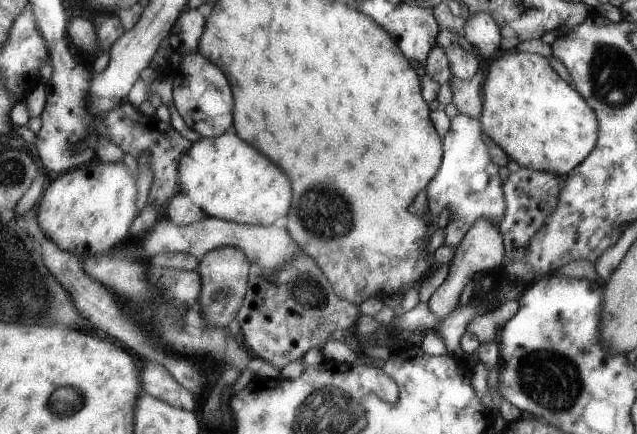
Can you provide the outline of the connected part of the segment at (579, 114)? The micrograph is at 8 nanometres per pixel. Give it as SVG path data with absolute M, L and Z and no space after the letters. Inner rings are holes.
M501 51L489 65L483 84L482 121L483 129L493 143L505 149L511 160L523 168L535 171L555 172L567 176L593 151L597 139L597 118L581 97L565 79L561 79L545 56L531 51Z

